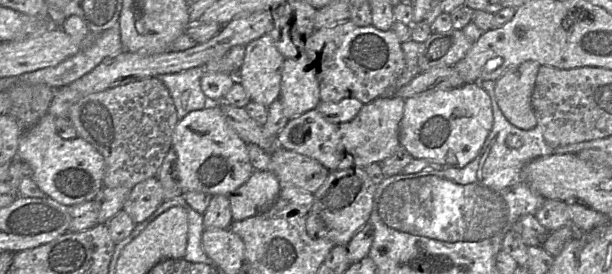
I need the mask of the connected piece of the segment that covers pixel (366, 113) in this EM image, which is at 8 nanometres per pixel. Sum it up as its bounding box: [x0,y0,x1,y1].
[276,96,404,171]

